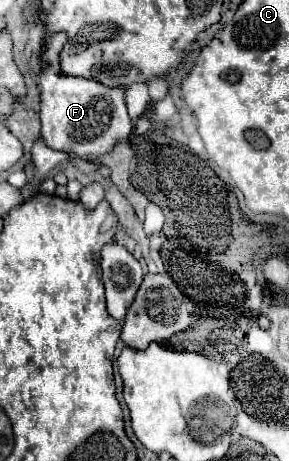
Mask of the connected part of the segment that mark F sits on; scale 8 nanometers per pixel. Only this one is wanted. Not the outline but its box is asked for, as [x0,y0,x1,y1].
[39,33,131,157]

